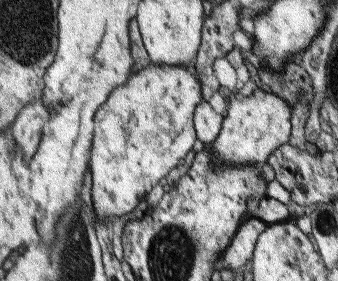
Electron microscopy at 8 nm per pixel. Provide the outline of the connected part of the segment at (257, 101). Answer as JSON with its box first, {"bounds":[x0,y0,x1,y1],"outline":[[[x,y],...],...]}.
{"bounds":[210,87,291,166],"outline":[[[257,87],[256,91],[252,91],[248,97],[242,97],[242,99],[237,100],[234,95],[230,95],[226,102],[226,117],[221,120],[219,133],[210,144],[210,151],[214,155],[215,162],[227,164],[227,166],[232,166],[233,164],[262,165],[264,162],[267,162],[267,156],[274,152],[278,145],[288,142],[291,107],[289,104],[286,104],[285,100],[278,98],[272,92],[268,93]]]}

